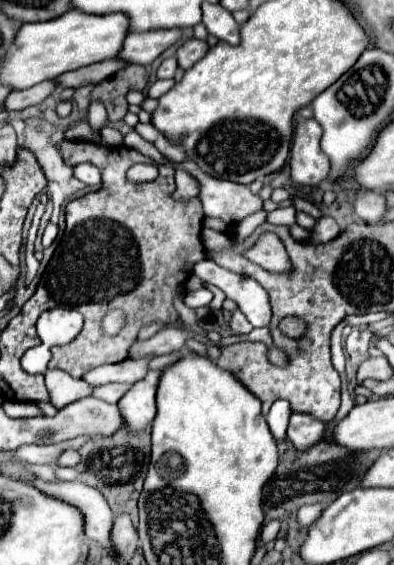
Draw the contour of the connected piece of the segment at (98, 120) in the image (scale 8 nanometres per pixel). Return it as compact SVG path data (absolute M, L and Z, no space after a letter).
M94 100L92 104L90 104L90 110L88 110L88 122L90 122L90 126L94 128L94 130L100 130L100 128L104 128L104 124L106 124L106 108L104 108L104 104L100 102L100 100Z

